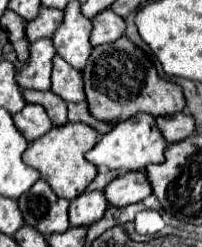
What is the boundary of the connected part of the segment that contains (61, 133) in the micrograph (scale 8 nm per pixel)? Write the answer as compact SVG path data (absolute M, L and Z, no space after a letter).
M65 123L61 127L53 127L49 133L39 137L37 141L33 141L27 147L27 151L23 153L23 161L41 173L41 179L45 179L51 185L51 189L55 191L57 197L71 201L77 195L81 195L97 175L97 167L89 165L89 161L85 161L85 153L89 149L93 149L97 139L99 139L99 131L93 129L91 125Z

